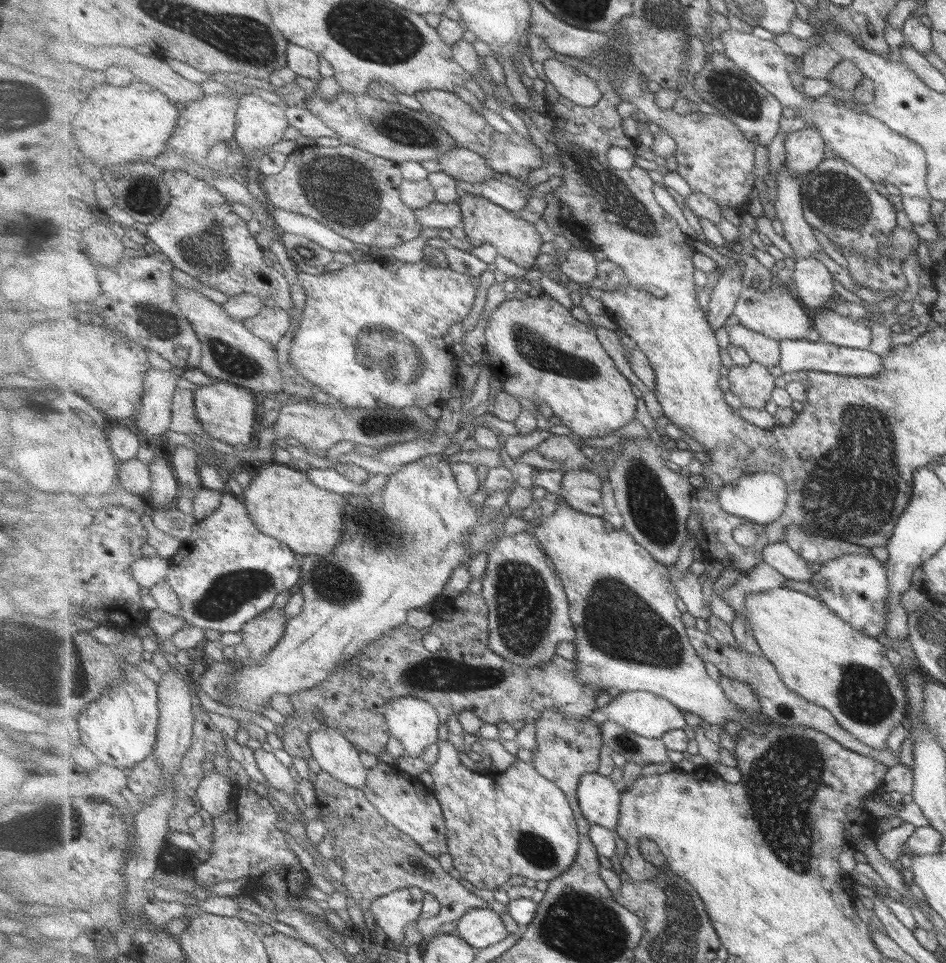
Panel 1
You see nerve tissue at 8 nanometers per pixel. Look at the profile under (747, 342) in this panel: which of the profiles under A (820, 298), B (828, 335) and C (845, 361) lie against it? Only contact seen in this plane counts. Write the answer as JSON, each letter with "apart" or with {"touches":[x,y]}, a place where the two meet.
{"A":"apart","B":"apart","C":{"touches":[781,353]}}

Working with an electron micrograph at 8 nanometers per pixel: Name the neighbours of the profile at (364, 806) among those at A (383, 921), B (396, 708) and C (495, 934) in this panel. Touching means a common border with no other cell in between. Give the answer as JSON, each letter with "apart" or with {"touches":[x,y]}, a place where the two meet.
{"A":{"touches":[387,894]},"B":"apart","C":{"touches":[470,909]}}

